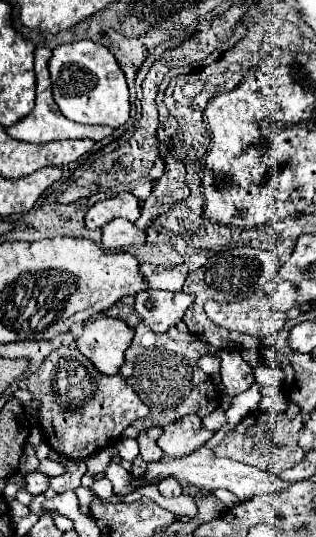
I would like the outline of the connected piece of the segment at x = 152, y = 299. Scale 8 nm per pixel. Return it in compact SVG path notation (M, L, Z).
M143 291L135 299L135 311L143 317L145 323L157 333L165 333L169 327L177 325L183 319L183 313L191 307L193 297L185 293L169 291Z

